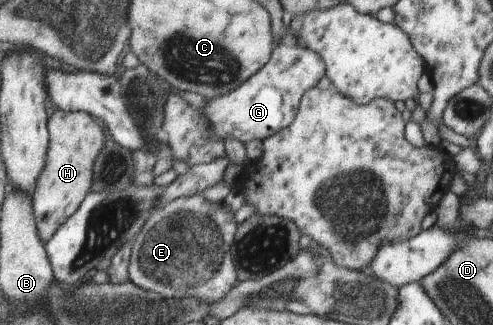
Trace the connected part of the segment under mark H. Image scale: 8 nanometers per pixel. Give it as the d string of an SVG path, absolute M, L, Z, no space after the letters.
M57 110L50 116L50 144L47 152L47 166L37 180L35 190L34 216L38 234L43 243L49 244L59 232L59 228L78 212L83 200L93 186L93 168L99 152L105 146L105 132L99 119L87 112Z

